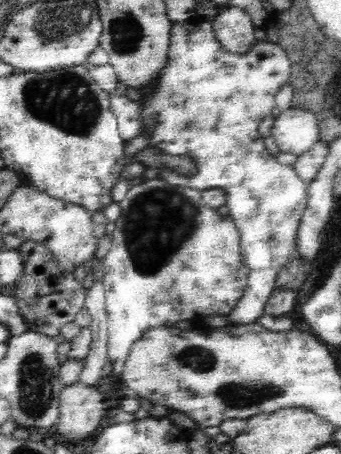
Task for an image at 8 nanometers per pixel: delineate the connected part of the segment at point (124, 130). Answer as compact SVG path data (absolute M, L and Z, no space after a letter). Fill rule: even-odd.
M110 95L110 109L116 116L121 139L127 142L141 134L141 109L138 103L131 101L127 95Z

